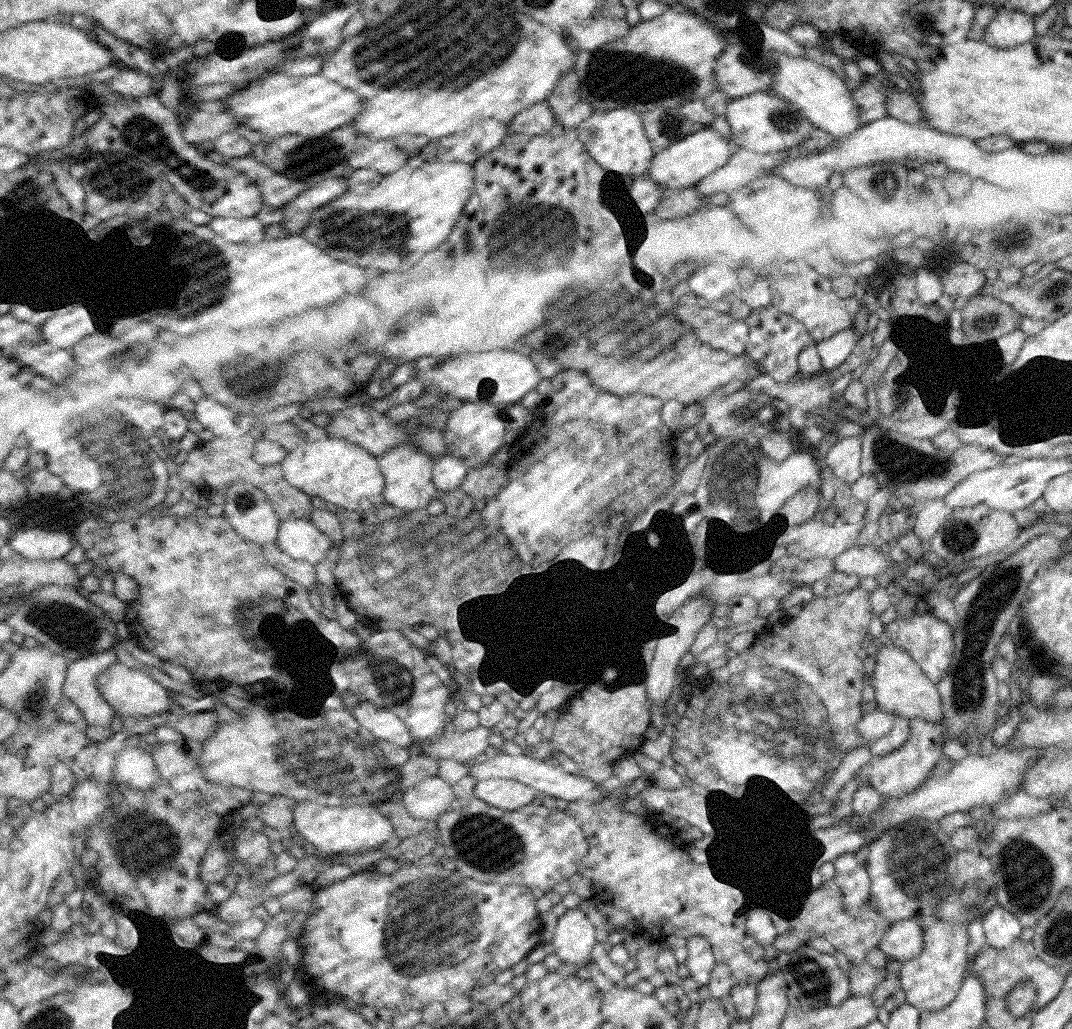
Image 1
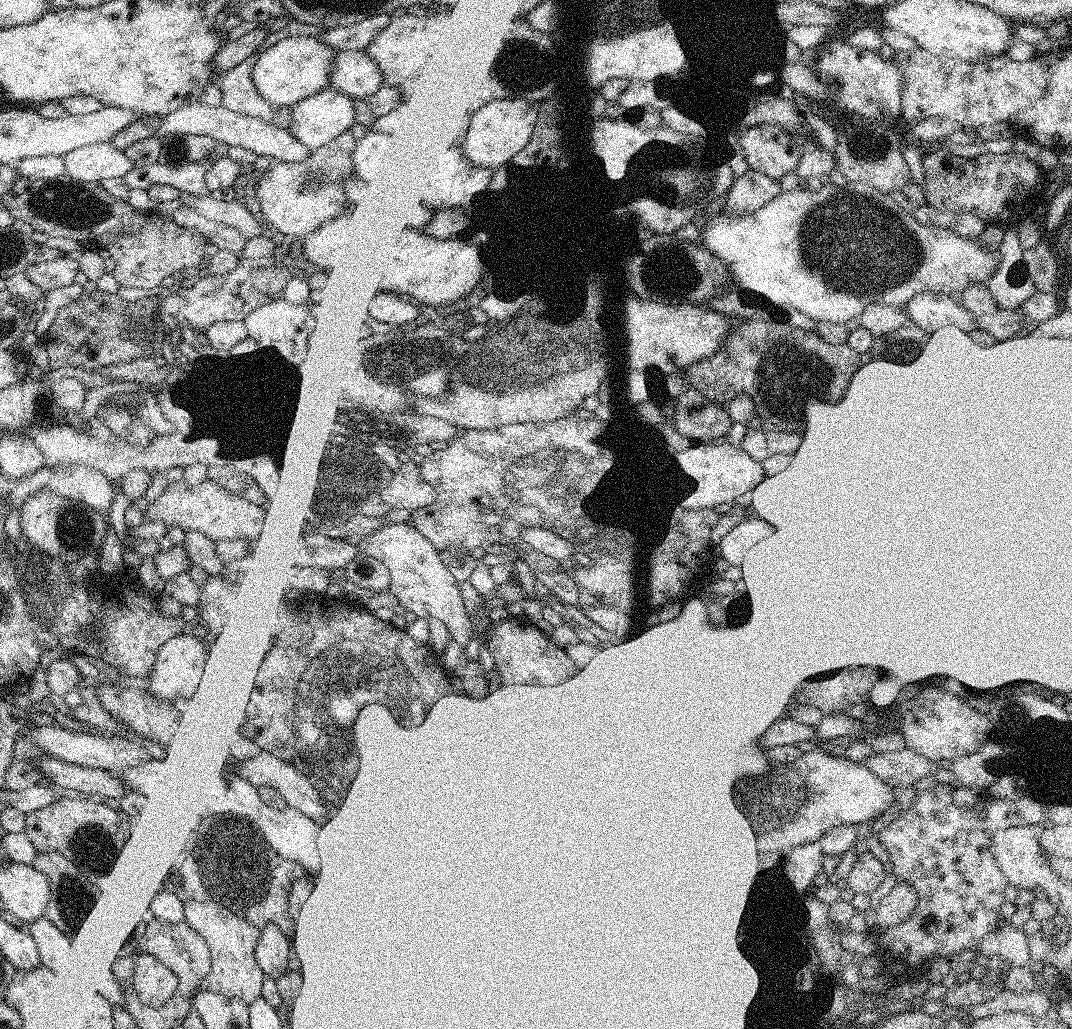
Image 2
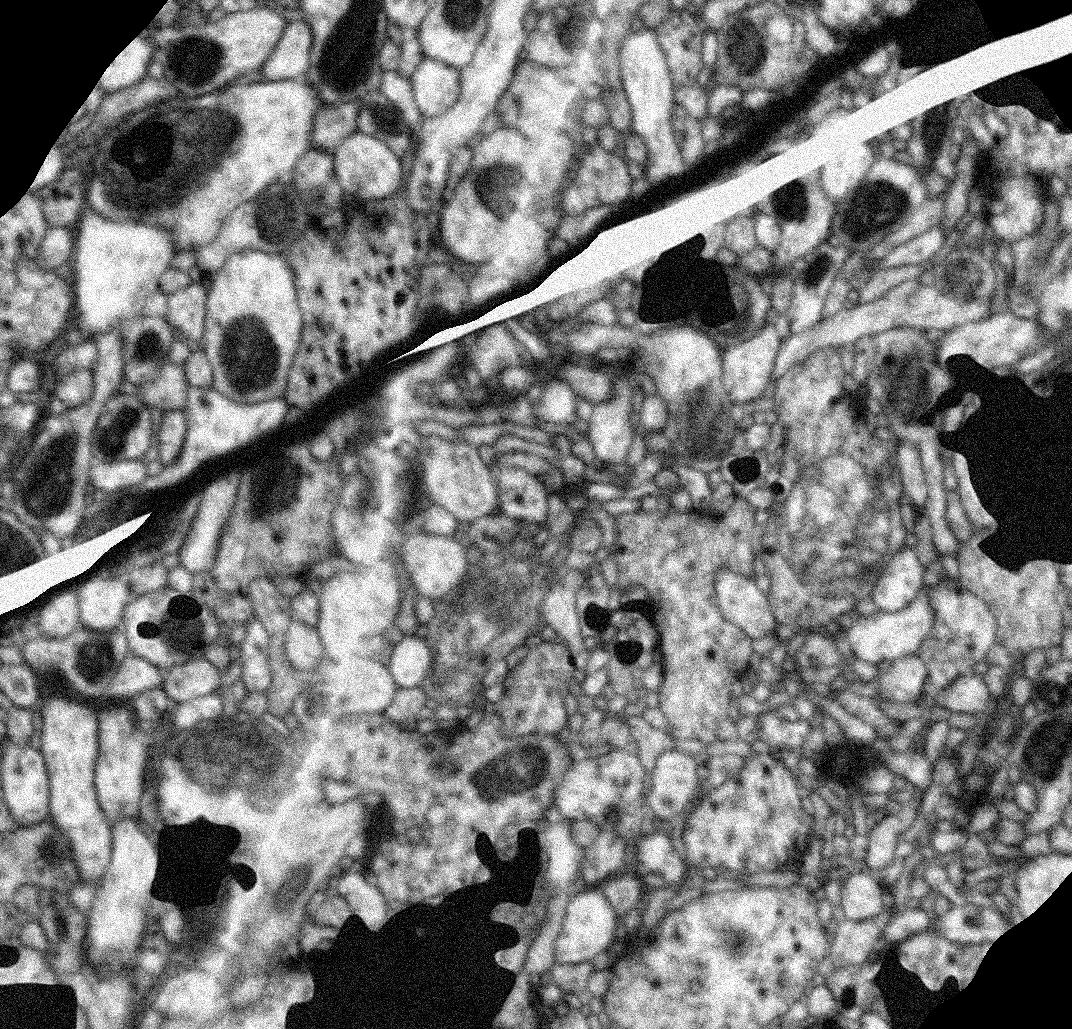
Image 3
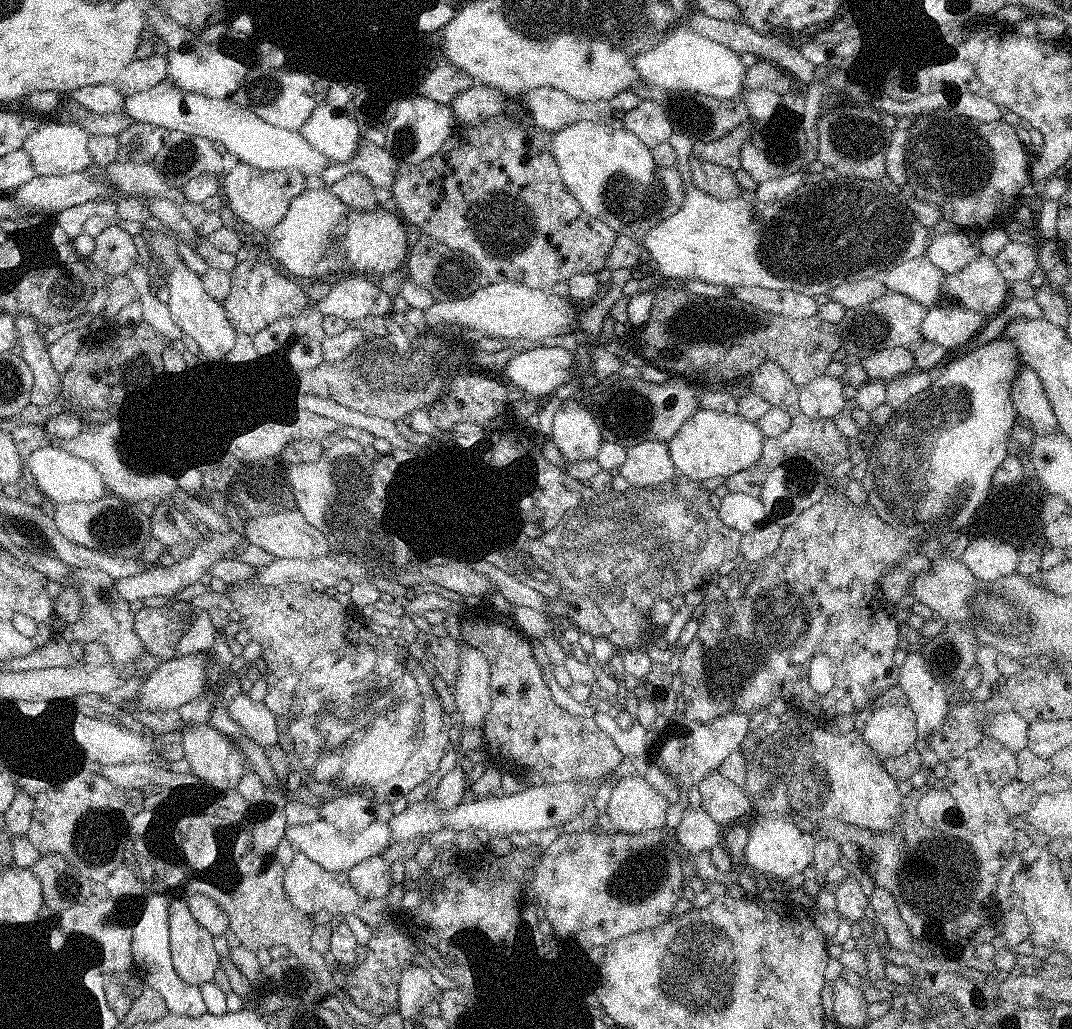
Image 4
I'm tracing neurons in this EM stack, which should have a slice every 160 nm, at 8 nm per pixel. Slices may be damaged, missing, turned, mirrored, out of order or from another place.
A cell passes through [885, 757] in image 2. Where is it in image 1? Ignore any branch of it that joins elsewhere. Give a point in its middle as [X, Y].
[194, 728]

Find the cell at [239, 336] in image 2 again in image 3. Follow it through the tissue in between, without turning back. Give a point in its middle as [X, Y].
[645, 74]

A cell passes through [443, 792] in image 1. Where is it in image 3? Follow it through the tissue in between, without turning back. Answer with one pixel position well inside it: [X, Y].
[656, 850]

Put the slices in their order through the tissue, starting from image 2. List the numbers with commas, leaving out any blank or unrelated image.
2, 1, 4, 3

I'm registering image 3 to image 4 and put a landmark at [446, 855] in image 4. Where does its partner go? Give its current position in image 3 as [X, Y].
[837, 701]

